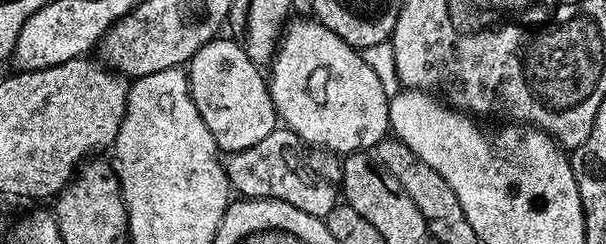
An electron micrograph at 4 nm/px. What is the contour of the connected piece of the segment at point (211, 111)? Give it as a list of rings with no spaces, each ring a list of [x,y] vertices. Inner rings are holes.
[[[228,36],[211,38],[186,63],[190,96],[214,136],[217,151],[231,156],[254,144],[277,129],[278,119],[272,97],[268,91],[265,71],[250,56],[246,56],[243,45]]]

